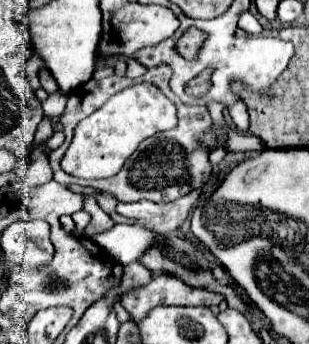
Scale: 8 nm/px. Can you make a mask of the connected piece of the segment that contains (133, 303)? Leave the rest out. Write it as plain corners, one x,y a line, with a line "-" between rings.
153,274
151,282
147,286
135,288
127,292
121,298
121,304
129,310
133,320
143,318
147,310
169,304
169,306
207,306
215,308
225,300
223,294
205,290
205,288
193,288
185,282
179,282
179,278
169,274

